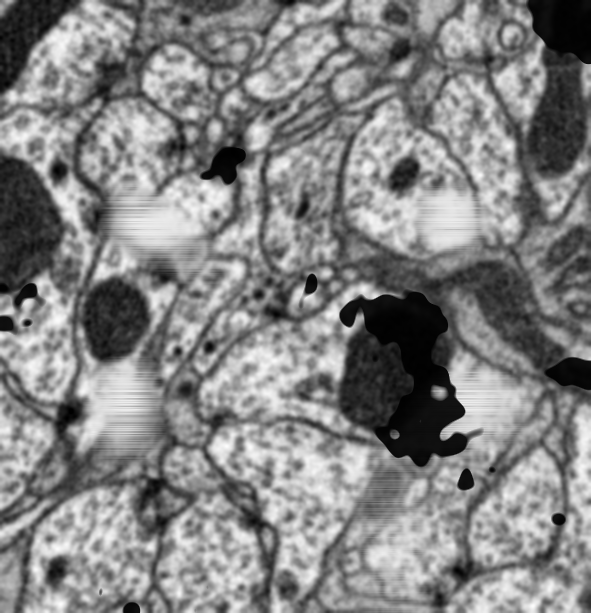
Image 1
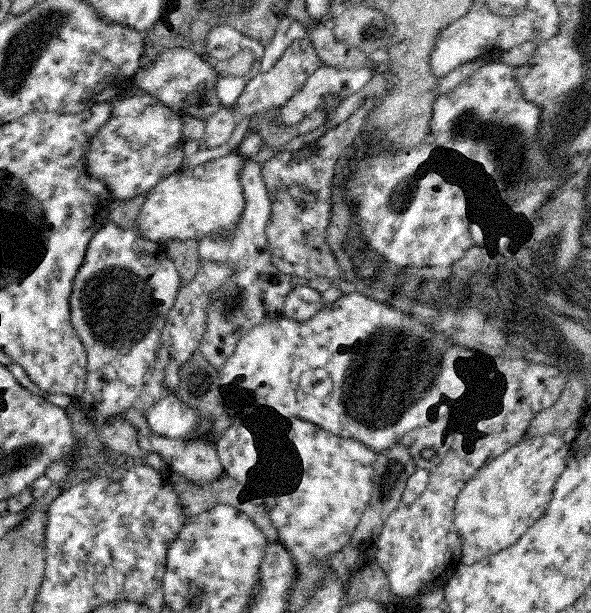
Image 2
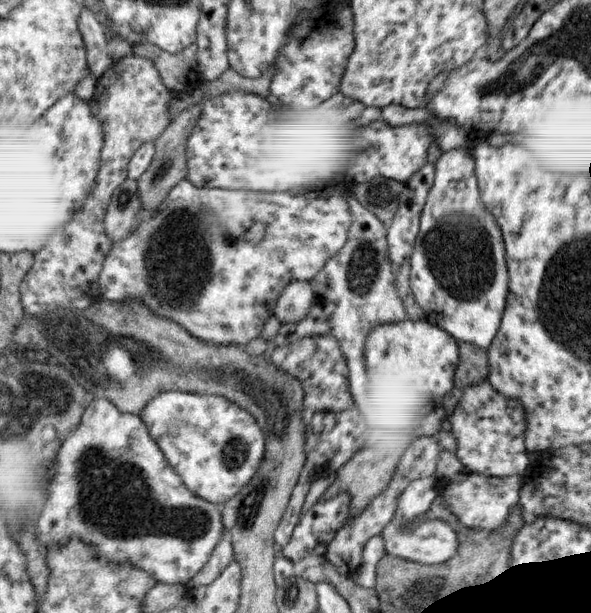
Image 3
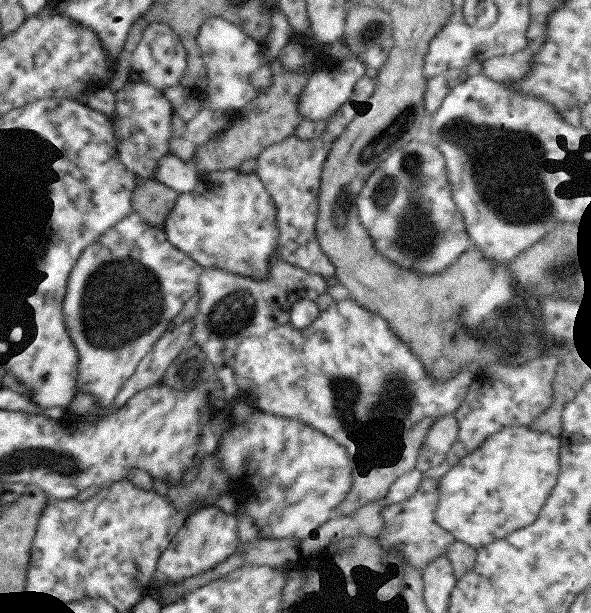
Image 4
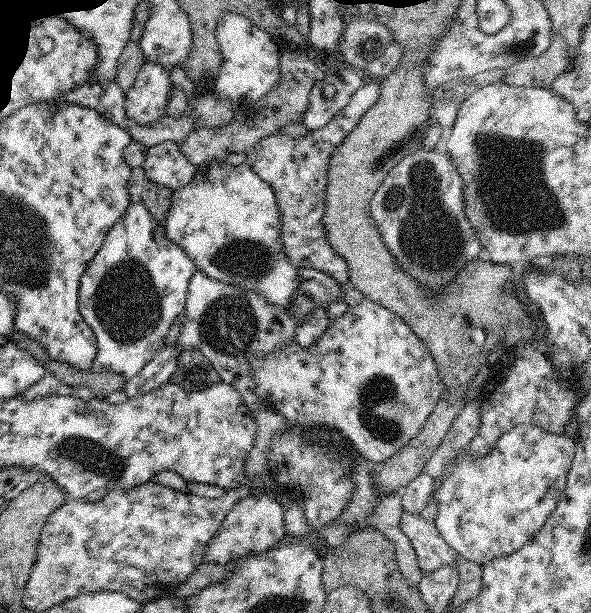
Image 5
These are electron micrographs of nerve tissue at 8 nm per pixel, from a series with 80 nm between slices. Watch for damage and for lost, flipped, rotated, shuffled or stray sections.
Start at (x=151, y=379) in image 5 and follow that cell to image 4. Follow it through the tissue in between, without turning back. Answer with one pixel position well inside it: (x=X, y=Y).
(x=152, y=366)

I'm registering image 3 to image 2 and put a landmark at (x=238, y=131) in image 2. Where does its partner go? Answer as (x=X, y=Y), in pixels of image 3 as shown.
(x=399, y=457)

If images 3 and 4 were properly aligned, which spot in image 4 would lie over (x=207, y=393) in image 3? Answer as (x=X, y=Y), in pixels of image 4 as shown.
(x=396, y=259)

